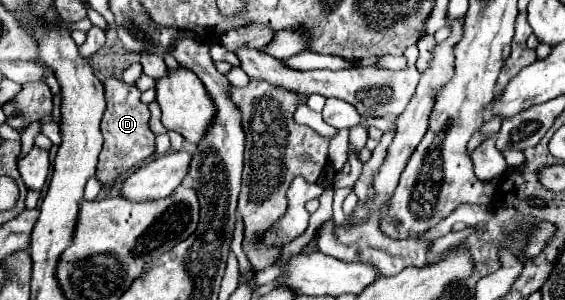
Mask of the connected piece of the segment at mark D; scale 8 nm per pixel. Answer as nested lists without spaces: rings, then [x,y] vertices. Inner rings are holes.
[[[110,78],[104,82],[106,90],[106,114],[102,118],[102,134],[104,134],[104,148],[98,158],[96,178],[102,184],[102,190],[114,188],[118,176],[126,174],[132,168],[138,168],[146,158],[154,156],[156,152],[156,136],[152,134],[148,120],[150,108],[140,102],[140,90],[134,84],[126,84],[118,78]]]

